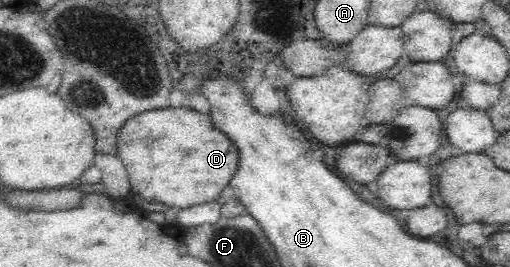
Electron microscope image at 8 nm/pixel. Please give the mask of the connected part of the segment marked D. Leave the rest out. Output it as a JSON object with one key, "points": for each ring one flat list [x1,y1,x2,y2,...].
{"points":[[167,107,131,116,117,134,116,155,126,168,132,194,177,210,217,200,237,172,239,161,238,148,229,136,213,126,211,117,185,107]]}

